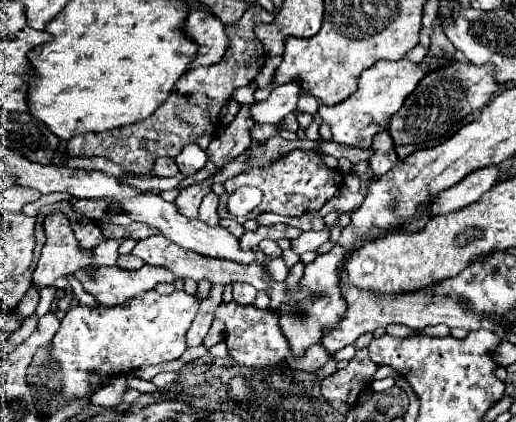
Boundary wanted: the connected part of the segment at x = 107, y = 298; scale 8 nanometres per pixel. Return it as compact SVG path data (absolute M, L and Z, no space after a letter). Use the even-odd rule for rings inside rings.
M147 265L137 271L123 271L119 267L97 267L93 275L89 275L87 269L79 269L75 271L75 277L81 281L83 289L97 299L99 305L109 305L109 307L121 305L143 291L151 291L157 283L175 283L175 275L171 275L171 271L167 271L165 267L147 267Z

